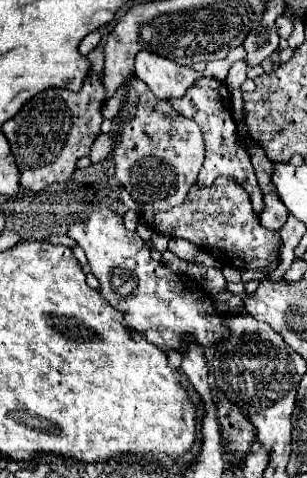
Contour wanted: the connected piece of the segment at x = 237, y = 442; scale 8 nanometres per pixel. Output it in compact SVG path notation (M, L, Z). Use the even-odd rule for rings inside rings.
M219 392L219 422L223 426L227 450L239 456L245 456L255 440L255 430L251 430L251 424L247 424L247 418L243 418L243 414L239 414L239 410L235 410L231 402L223 398L221 392Z

